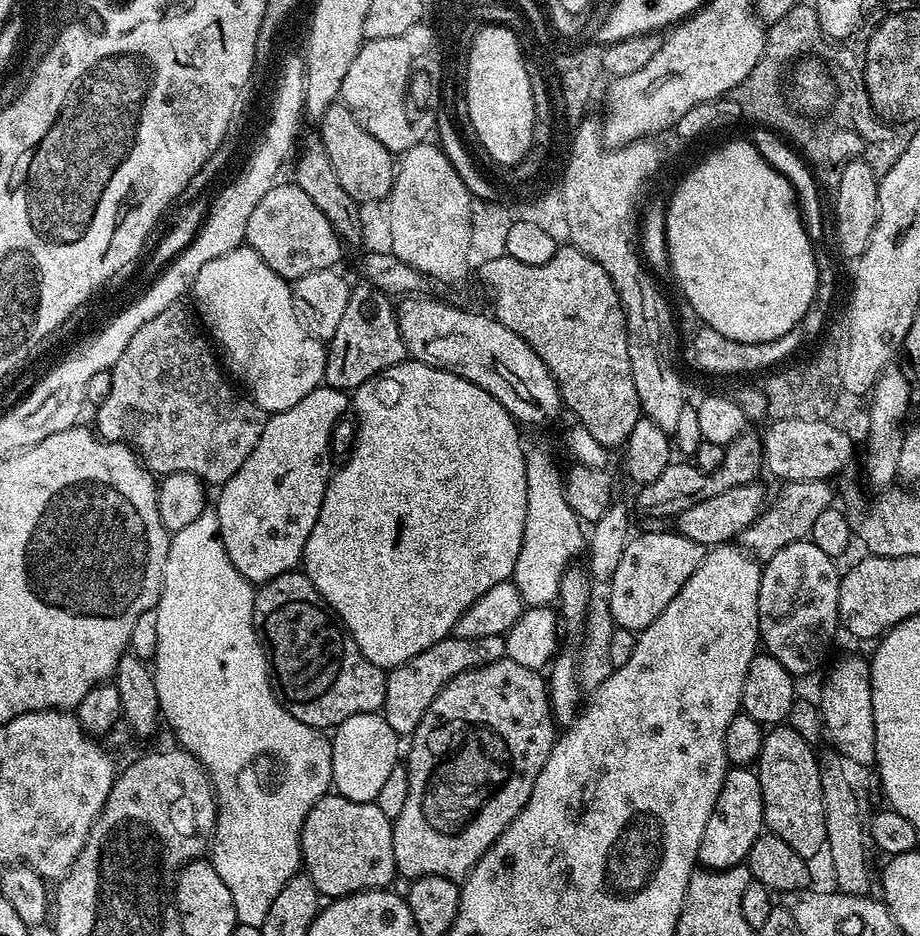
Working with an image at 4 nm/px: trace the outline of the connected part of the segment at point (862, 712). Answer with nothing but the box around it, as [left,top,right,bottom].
[818,656,876,765]

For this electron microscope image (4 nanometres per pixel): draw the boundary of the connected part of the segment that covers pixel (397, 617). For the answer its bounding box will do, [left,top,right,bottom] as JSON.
[302,358,526,670]

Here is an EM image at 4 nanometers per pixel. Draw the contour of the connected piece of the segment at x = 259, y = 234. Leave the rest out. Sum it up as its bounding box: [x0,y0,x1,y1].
[244,182,342,281]

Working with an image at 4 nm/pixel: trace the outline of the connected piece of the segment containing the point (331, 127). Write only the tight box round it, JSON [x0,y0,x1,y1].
[318,102,394,206]

